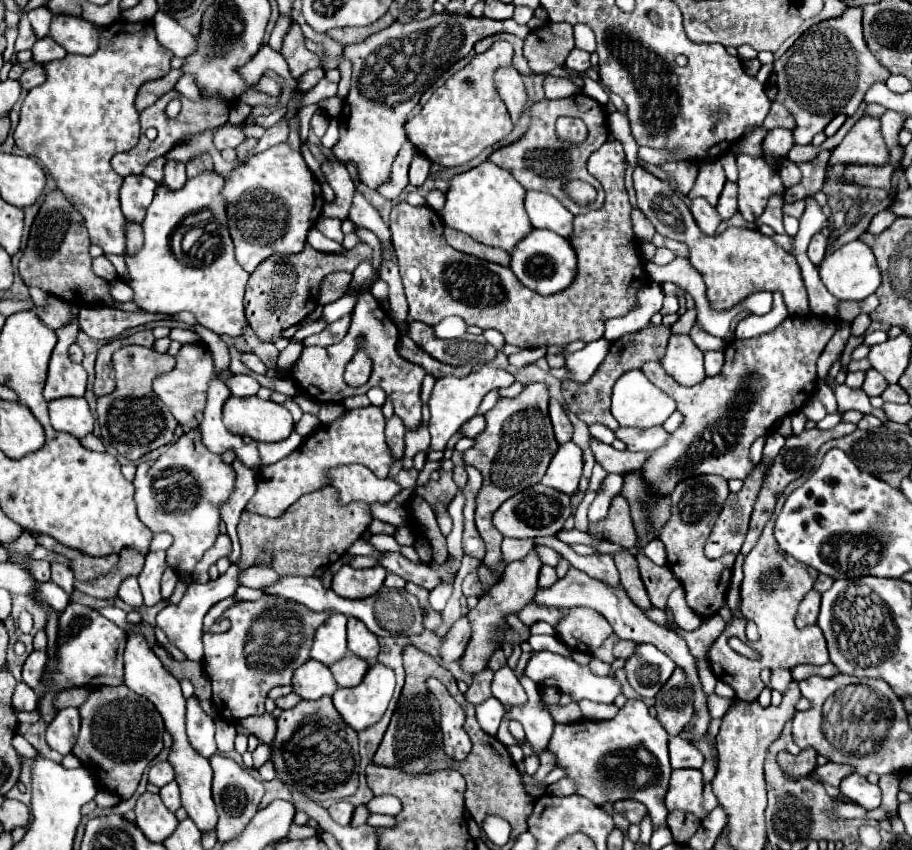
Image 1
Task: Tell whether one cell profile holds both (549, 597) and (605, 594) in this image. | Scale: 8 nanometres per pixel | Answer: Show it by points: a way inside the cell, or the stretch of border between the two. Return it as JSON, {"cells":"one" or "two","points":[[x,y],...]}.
{"cells":"one","points":[[577,597]]}

